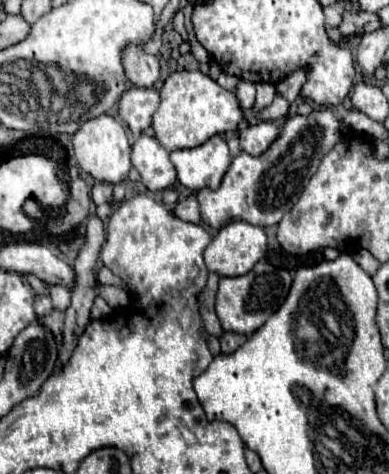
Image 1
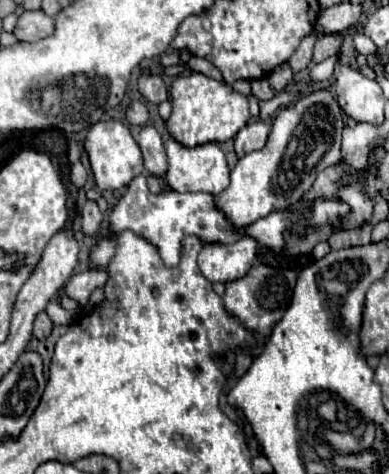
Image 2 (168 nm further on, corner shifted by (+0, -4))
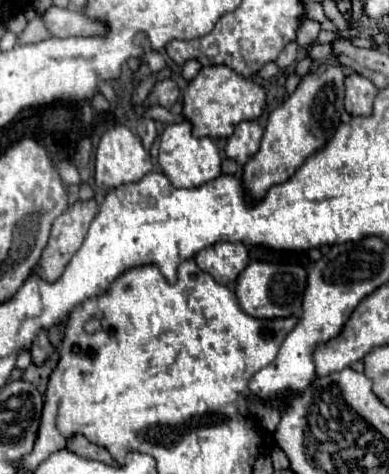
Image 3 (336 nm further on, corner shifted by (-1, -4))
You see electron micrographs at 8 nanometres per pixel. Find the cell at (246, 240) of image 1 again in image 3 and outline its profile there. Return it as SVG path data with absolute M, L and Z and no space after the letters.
M214 243L202 249L194 261L220 285L226 285L244 271L248 263L248 251L242 243Z

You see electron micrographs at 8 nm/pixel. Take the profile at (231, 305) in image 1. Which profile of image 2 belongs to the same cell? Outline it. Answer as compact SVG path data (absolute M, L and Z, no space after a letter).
M255 265L245 277L225 285L225 295L223 295L225 309L229 315L239 317L245 329L267 337L271 335L273 325L283 317L283 313L291 303L295 279L297 279L297 273L291 269L273 269L269 265Z

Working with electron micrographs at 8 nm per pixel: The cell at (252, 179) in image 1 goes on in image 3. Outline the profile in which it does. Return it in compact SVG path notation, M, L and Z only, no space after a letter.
M322 63L304 75L296 91L270 113L262 145L244 165L242 173L244 189L252 199L262 199L272 185L288 181L312 153L322 149L332 139L336 127L340 125L340 113L344 111L344 77L346 75L340 65Z

